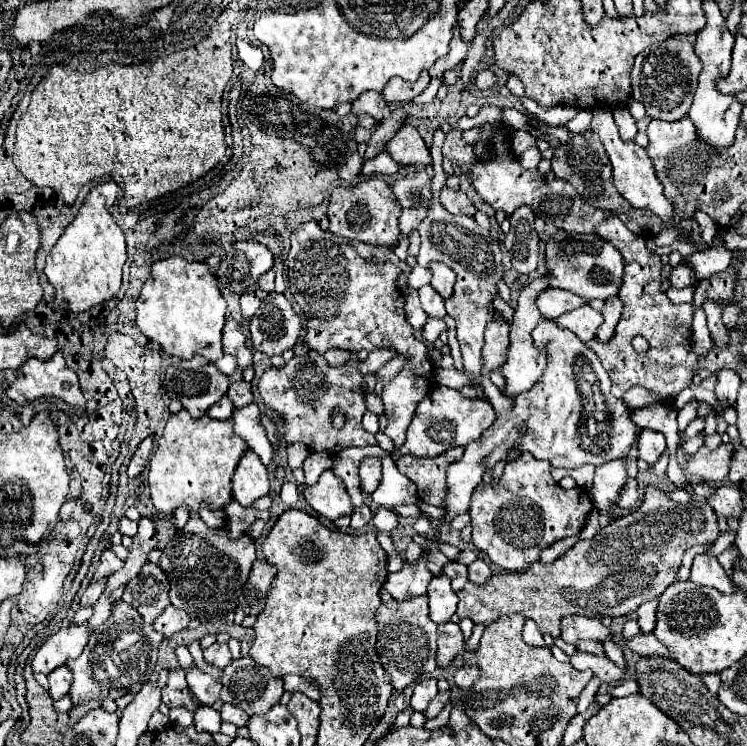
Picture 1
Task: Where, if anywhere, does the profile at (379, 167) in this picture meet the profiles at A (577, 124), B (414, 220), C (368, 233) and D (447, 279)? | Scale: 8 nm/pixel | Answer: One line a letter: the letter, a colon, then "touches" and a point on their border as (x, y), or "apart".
A: apart
B: apart
C: touches (371, 175)
D: apart

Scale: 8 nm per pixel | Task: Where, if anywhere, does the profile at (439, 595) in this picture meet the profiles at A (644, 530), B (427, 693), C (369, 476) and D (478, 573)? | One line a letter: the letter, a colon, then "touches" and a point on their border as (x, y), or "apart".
A: touches (457, 603)
B: apart
C: apart
D: apart

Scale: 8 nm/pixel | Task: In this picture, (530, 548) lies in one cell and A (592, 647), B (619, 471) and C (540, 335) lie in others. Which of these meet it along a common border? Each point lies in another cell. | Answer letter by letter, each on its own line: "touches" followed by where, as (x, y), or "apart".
A: apart
B: touches (591, 498)
C: touches (538, 458)

